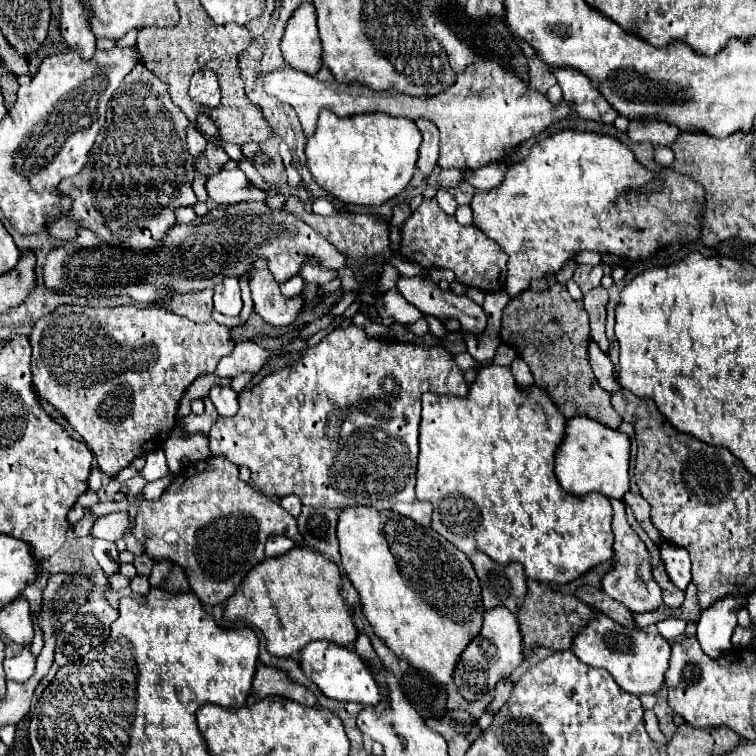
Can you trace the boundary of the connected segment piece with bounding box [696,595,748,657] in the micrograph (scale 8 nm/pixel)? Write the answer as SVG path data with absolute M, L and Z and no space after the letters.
M728 595L702 611L696 635L706 655L720 657L724 651L732 647L730 635L736 627L736 613L746 605L748 599L744 595Z

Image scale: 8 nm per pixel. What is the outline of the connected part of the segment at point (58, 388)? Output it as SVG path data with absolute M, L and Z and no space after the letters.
M60 305L36 321L30 343L34 389L70 421L108 477L114 477L136 457L164 445L176 423L176 407L182 393L198 375L214 373L218 359L232 353L236 347L232 341L232 327L218 325L214 319L194 323L164 309L136 309L134 305Z

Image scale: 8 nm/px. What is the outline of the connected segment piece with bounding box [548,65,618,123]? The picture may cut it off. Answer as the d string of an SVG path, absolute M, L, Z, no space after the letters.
M548 65L548 69L558 81L564 93L564 101L574 103L576 115L598 123L614 123L614 119L618 117L618 111L600 95L600 91L596 91L596 87L582 71L576 71L572 67L560 69L552 65Z

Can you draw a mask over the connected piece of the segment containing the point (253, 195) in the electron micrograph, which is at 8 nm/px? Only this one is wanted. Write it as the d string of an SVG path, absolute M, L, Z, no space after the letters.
M222 169L220 173L212 175L206 181L206 191L208 197L214 199L216 203L222 205L232 205L232 203L240 203L240 201L264 201L268 197L268 193L264 189L252 187L252 183L248 181L248 177L236 169L236 171L226 171Z

